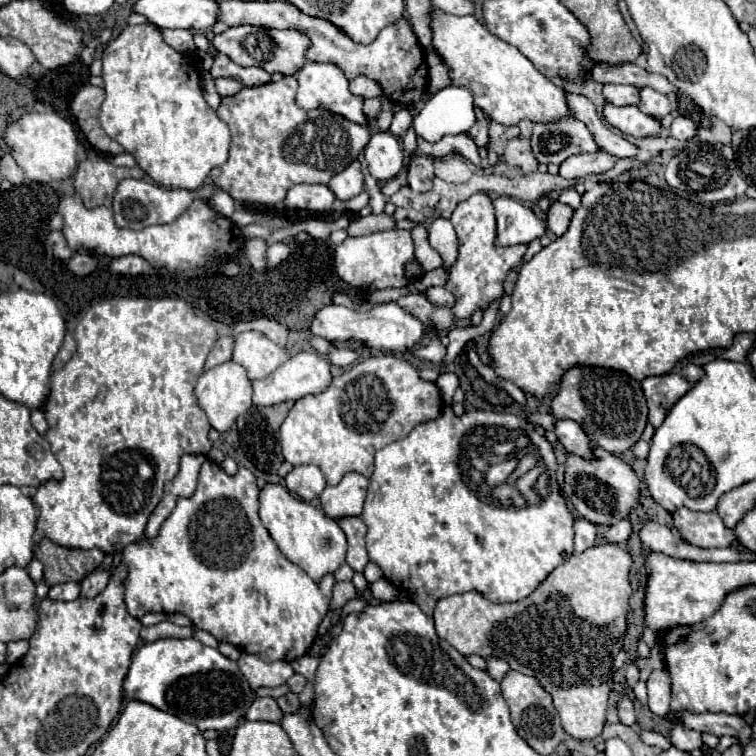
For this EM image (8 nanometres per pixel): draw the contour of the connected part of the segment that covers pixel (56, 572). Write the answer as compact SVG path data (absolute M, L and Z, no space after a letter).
M43 538L35 548L35 558L39 558L45 564L45 578L49 586L55 586L59 582L81 582L85 574L95 570L103 562L103 550L91 548L65 548L49 538Z

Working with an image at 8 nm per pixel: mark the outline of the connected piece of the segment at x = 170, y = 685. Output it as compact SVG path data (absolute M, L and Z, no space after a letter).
M159 638L155 642L147 642L143 644L135 654L133 654L133 662L129 668L129 674L125 678L125 698L131 700L141 700L147 702L155 708L161 708L165 712L171 712L179 718L183 718L185 722L195 724L201 732L203 730L229 730L233 726L237 726L239 718L245 716L247 708L253 702L253 692L245 680L245 676L241 674L237 662L225 658L219 650L203 646L199 640L195 638Z

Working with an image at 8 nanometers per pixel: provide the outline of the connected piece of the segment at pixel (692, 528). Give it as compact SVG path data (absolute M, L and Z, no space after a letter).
M679 508L673 514L673 524L685 536L685 540L699 548L727 548L737 542L735 530L727 528L717 512L695 512L689 508Z

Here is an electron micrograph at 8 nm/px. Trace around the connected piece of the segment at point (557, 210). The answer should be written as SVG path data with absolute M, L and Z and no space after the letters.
M555 200L547 212L547 228L555 234L555 236L563 236L569 228L573 216L573 208L569 204L563 204L559 200Z

